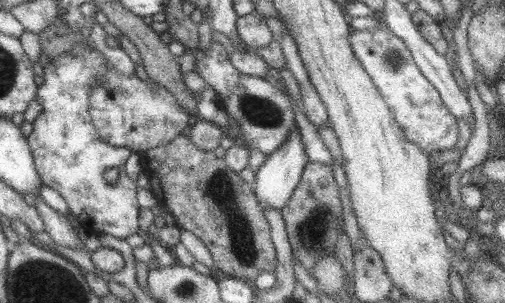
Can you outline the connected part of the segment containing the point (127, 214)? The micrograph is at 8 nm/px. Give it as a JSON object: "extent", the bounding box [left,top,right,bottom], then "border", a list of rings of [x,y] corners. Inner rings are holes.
{"extent":[26,42,140,239],"border":[[[89,42],[89,49],[73,49],[59,57],[47,60],[44,65],[43,83],[39,85],[35,101],[41,105],[41,111],[33,119],[32,131],[26,137],[27,146],[32,151],[34,166],[43,185],[55,189],[64,199],[68,211],[77,217],[85,218],[99,234],[112,235],[125,239],[133,233],[140,233],[137,226],[137,213],[140,207],[135,199],[135,183],[123,173],[123,164],[132,151],[125,147],[114,147],[105,144],[98,138],[98,134],[89,117],[89,98],[91,90],[97,86],[97,79],[101,79],[103,71],[109,69],[108,62],[99,51]],[[119,168],[121,173],[112,184],[108,184],[103,177],[105,169]]]}

